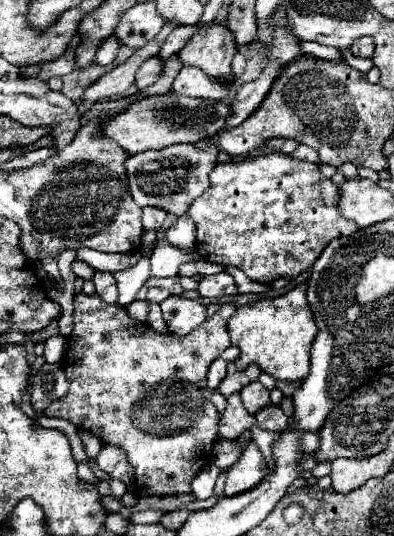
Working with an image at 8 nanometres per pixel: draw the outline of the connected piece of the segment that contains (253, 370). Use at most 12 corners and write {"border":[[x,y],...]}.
{"border":[[227,363],[227,375],[219,385],[219,393],[229,397],[243,385],[257,381],[261,369],[253,363],[237,369]]}

